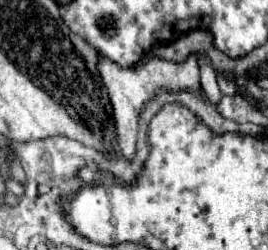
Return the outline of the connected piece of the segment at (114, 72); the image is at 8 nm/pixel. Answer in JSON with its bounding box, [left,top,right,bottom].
[98,49,200,159]

